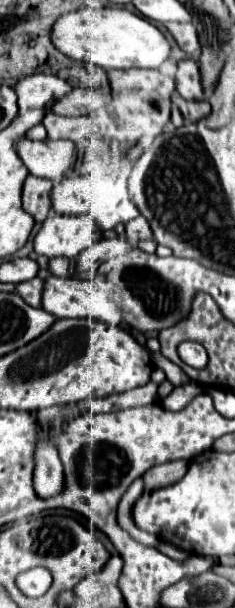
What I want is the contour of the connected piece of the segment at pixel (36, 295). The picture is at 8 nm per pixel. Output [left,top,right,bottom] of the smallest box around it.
[16,277,44,307]

